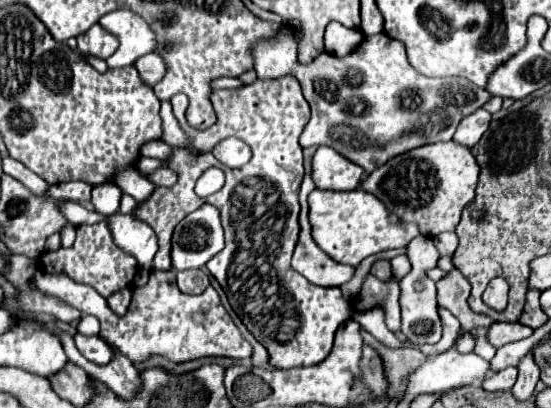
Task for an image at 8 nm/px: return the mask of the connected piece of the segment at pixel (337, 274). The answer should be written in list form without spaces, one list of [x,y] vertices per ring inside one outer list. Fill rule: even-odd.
[[[304,175],[299,190],[299,244],[293,252],[293,268],[303,274],[311,284],[319,286],[341,286],[349,282],[355,274],[355,268],[343,266],[331,260],[313,240],[309,223],[308,196],[316,188],[311,175]],[[305,192],[305,196],[301,196]]]

